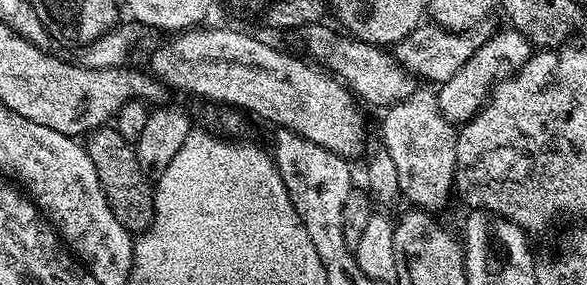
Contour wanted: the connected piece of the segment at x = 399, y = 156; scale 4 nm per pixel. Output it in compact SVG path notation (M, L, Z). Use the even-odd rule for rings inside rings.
M415 91L407 99L397 101L384 110L385 118L381 121L381 141L384 152L391 155L395 171L399 171L401 197L409 200L410 206L426 211L438 211L449 201L449 193L454 192L453 176L455 175L455 143L458 130L439 111L436 92L421 93Z

